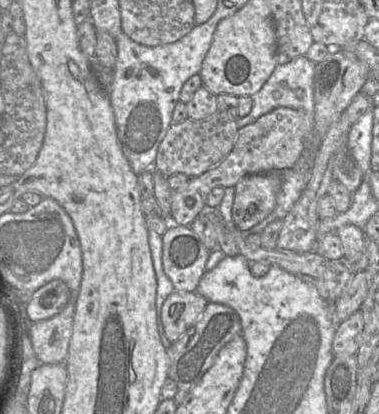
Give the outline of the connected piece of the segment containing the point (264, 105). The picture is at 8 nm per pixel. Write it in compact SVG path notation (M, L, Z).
M301 55L293 60L277 64L273 73L264 83L261 89L252 95L252 109L244 117L236 120L238 128L255 122L261 115L270 112L277 107L289 107L302 111L304 114L304 147L309 139L309 133L314 128L314 74L316 63L309 60L306 55Z

